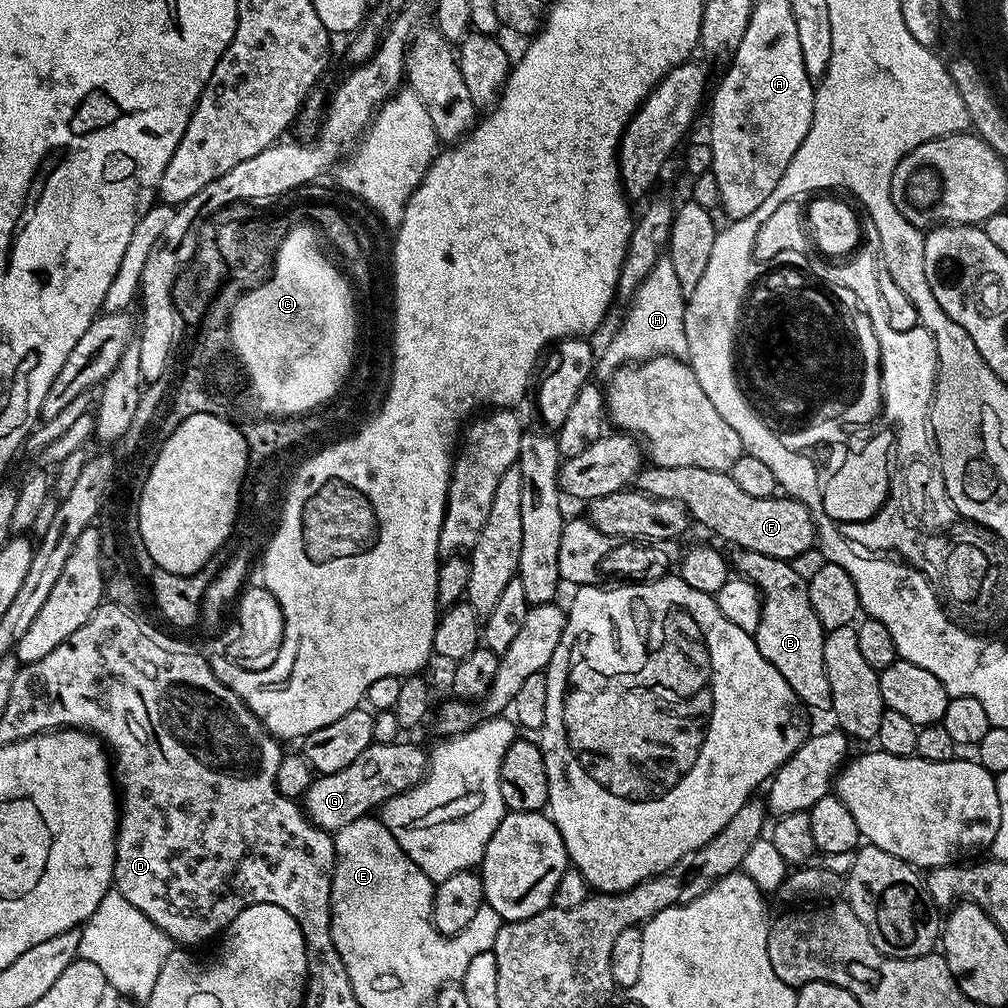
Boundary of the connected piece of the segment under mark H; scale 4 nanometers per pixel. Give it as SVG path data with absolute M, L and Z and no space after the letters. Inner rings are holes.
M660 258L656 265L644 276L630 297L632 305L620 324L620 329L608 340L604 353L599 353L594 364L594 376L604 382L616 369L629 362L649 360L651 356L687 357L686 326L684 325L684 306L686 293L678 286L678 277L674 275L674 262Z

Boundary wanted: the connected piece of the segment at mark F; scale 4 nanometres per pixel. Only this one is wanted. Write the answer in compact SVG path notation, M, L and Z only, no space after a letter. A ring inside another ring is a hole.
M644 466L641 467L634 480L635 487L641 492L654 498L666 498L678 502L688 510L689 517L696 520L704 528L717 532L724 540L729 540L740 550L766 554L770 558L778 558L789 562L795 561L795 556L808 552L817 543L816 527L812 522L812 515L808 508L797 500L784 494L767 496L766 498L754 498L751 494L745 494L730 478L727 472L718 470L702 470L698 466Z

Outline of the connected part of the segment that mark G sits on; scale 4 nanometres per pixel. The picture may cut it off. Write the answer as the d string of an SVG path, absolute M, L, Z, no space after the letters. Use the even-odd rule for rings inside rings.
M373 742L354 758L354 762L350 762L350 766L334 774L317 775L302 797L302 807L308 819L324 832L335 834L342 826L350 826L350 822L369 815L390 797L402 794L423 780L428 771L429 753L416 744L400 743Z

